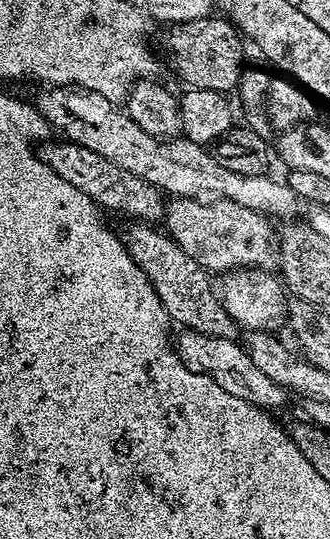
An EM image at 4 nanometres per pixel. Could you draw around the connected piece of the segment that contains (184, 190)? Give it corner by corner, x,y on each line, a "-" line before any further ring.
54,86
41,90
44,91
41,92
40,99
35,99
34,105
49,127
60,133
57,135
63,136
67,141
78,144
82,148
90,148
90,152
98,152
98,156
106,156
106,160
118,164
118,168
126,168
126,172
146,180
165,195
168,193
168,196
196,198
203,195
200,193
205,190
208,193
205,195
228,198
232,202
237,202
239,206
244,206
248,210
256,210
257,213
265,216
277,214
280,218
288,218
284,220
295,219
292,217
299,212
300,206
302,207
295,192
283,181
275,182
274,179
268,178
269,176
247,178
230,172
222,168
222,164
218,164
218,160
212,157
205,147
198,145
197,142
191,142
189,138
173,136
167,140
161,140
150,136
150,132
142,132
142,128
138,128
138,124
134,124
134,120
129,118
121,107
119,110
111,102
113,99
109,95
99,94
96,90
81,90
70,86

